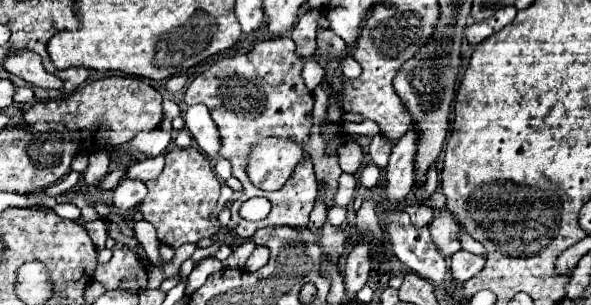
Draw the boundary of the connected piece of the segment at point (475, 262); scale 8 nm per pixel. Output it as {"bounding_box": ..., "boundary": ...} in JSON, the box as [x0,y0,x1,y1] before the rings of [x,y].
{"bounding_box":[450,250,486,282],"boundary":[[[460,250],[450,260],[452,278],[458,280],[458,282],[466,282],[484,268],[484,262],[486,262],[484,256],[474,256],[474,254],[466,252],[466,250]]]}

